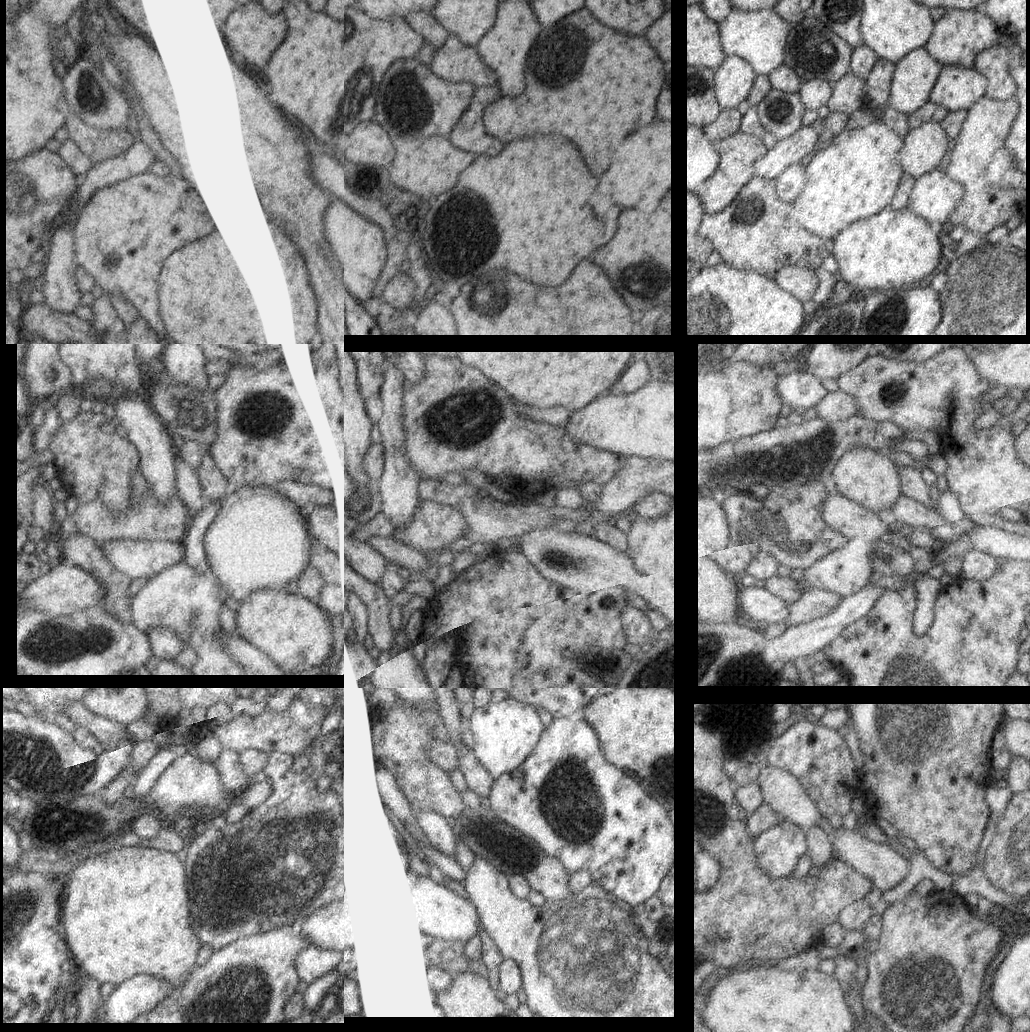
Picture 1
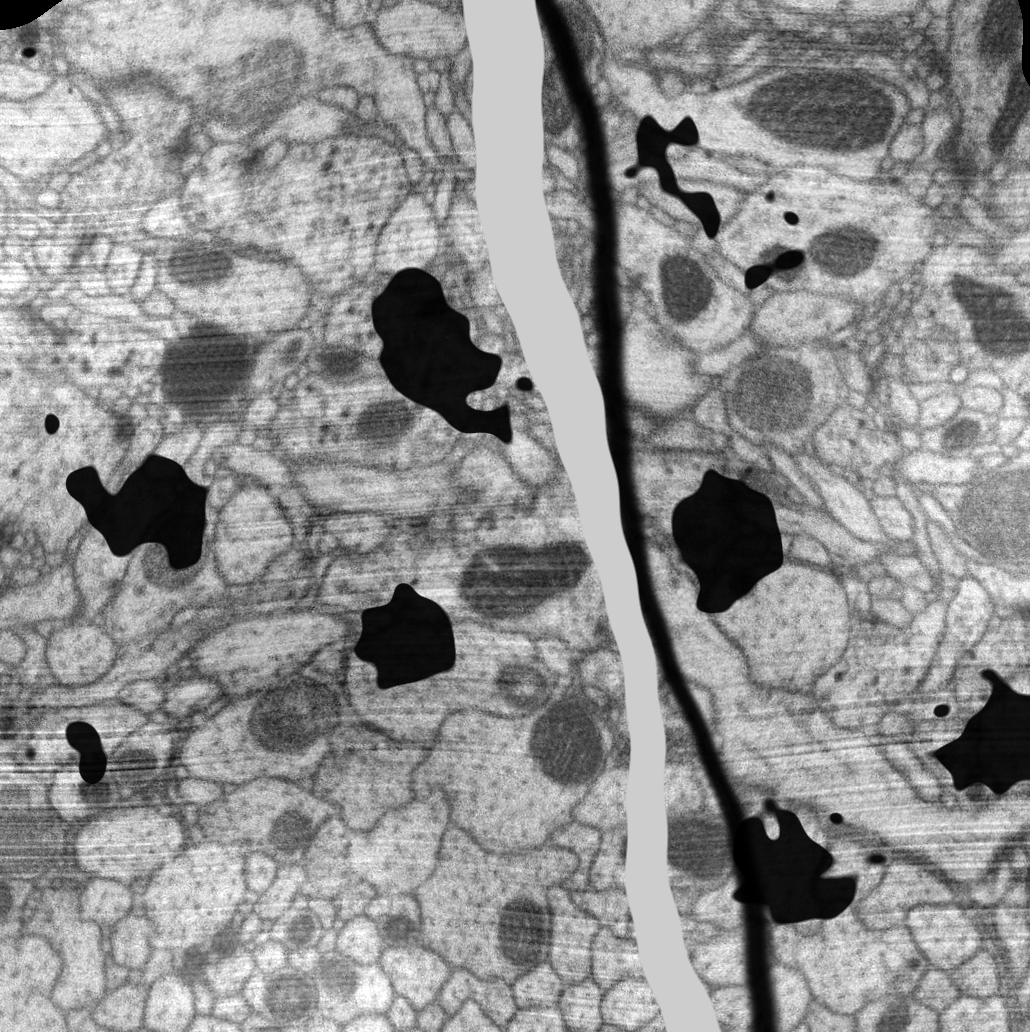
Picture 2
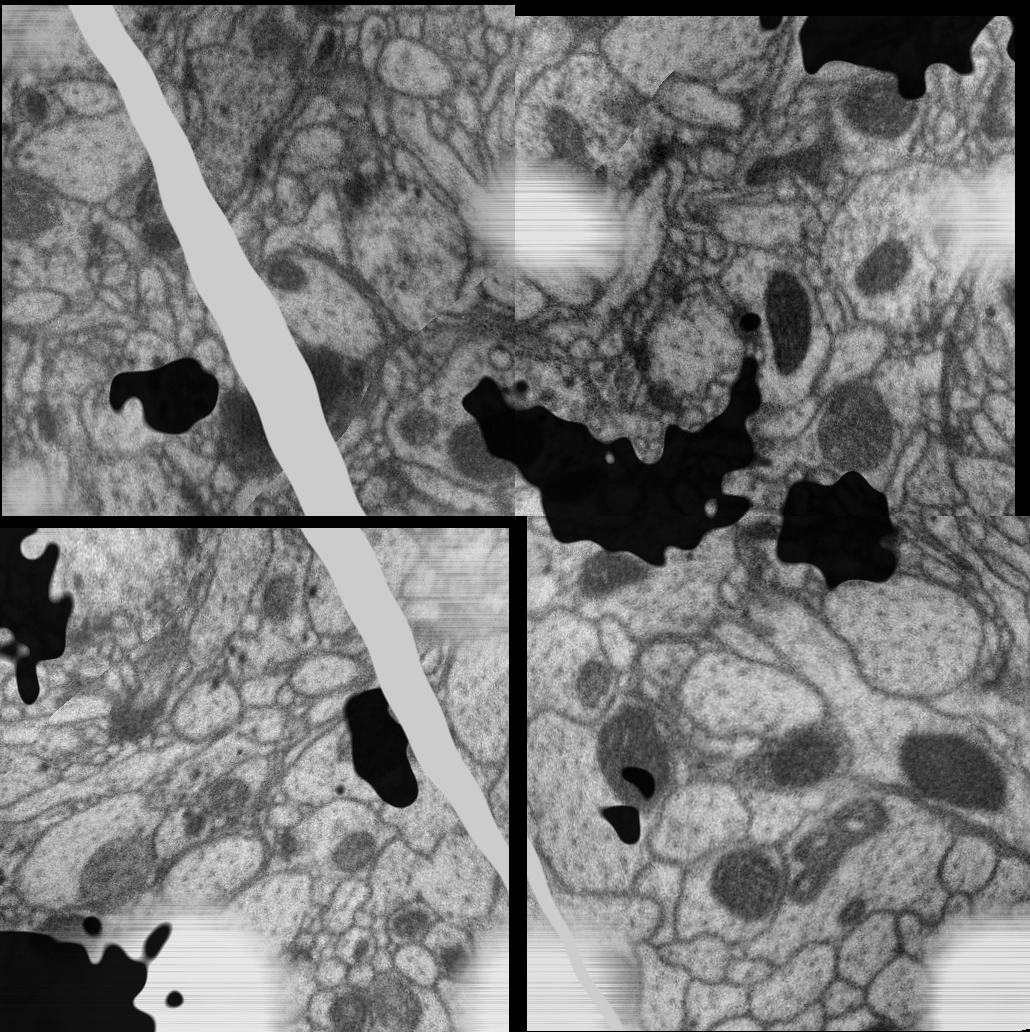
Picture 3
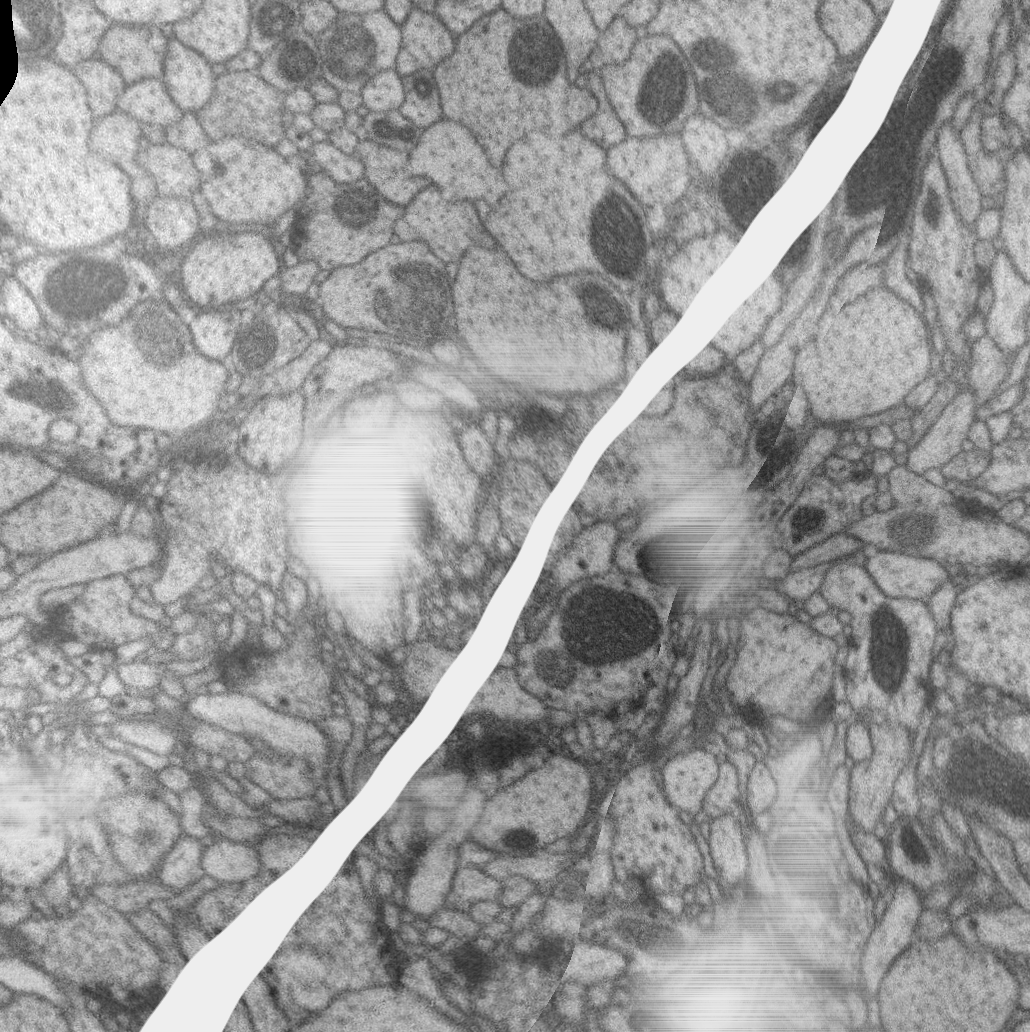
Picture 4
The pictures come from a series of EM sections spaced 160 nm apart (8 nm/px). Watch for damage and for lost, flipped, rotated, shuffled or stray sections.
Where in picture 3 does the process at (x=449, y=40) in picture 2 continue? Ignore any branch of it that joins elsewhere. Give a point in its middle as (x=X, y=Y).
(x=410, y=66)

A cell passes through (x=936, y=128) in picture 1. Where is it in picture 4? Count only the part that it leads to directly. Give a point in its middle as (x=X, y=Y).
(x=172, y=167)

